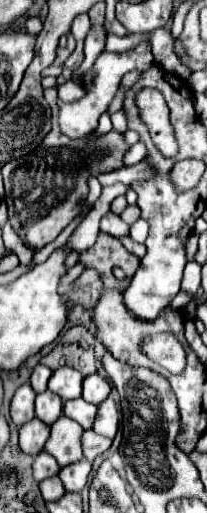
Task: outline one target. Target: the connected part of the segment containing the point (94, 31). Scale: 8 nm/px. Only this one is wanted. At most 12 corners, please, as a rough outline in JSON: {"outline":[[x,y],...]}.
{"outline":[[93,25],[85,37],[85,61],[73,71],[81,81],[81,73],[95,63],[105,49],[105,27]]}

